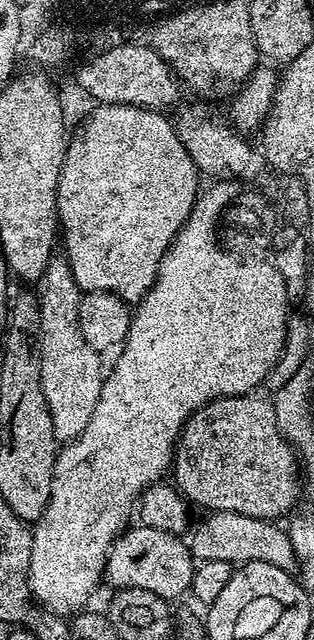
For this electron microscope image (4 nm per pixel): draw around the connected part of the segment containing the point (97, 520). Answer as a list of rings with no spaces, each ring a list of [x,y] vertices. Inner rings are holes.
[[[220,179],[211,185],[213,185],[212,188],[204,187],[200,191],[193,210],[185,222],[185,226],[181,226],[181,230],[176,234],[175,240],[169,246],[169,250],[163,255],[163,261],[161,262],[159,273],[153,282],[153,286],[143,295],[143,299],[138,301],[137,307],[134,309],[131,317],[127,341],[118,349],[117,355],[119,357],[116,358],[115,365],[112,368],[110,365],[109,371],[106,373],[103,385],[101,386],[101,398],[97,398],[97,406],[93,410],[93,418],[89,418],[89,426],[85,426],[85,430],[81,430],[81,434],[75,440],[64,443],[58,449],[55,465],[53,466],[51,497],[47,503],[45,514],[40,520],[34,521],[33,524],[31,534],[33,550],[31,551],[31,561],[29,562],[29,582],[31,583],[32,597],[42,607],[46,608],[47,611],[55,612],[58,616],[67,618],[72,614],[78,613],[80,610],[86,609],[88,607],[87,599],[94,594],[95,587],[99,583],[101,585],[104,583],[105,573],[107,571],[107,555],[111,552],[115,541],[127,531],[129,525],[132,523],[139,502],[143,498],[143,493],[152,484],[160,483],[166,477],[163,476],[166,472],[168,475],[172,471],[175,458],[175,445],[179,443],[179,435],[183,433],[183,426],[187,423],[188,418],[199,408],[204,408],[206,404],[214,400],[220,400],[226,396],[243,396],[247,392],[256,391],[268,379],[271,368],[274,367],[283,352],[283,288],[286,284],[280,277],[275,279],[275,311],[252,309],[243,312],[243,300],[247,300],[247,292],[252,294],[251,288],[243,288],[243,280],[247,280],[247,276],[243,276],[243,272],[239,272],[239,268],[223,268],[223,256],[219,256],[219,248],[215,248],[215,217],[217,217],[219,209],[225,203],[225,200],[230,199],[231,194],[236,192],[240,188],[240,185],[234,179]],[[227,320],[239,320],[238,327],[243,329],[248,328],[251,334],[237,337],[236,340],[227,340],[227,336],[223,336],[223,328],[231,328],[231,324],[227,324]],[[259,324],[271,324],[271,336],[257,336],[255,333],[258,333]]]

